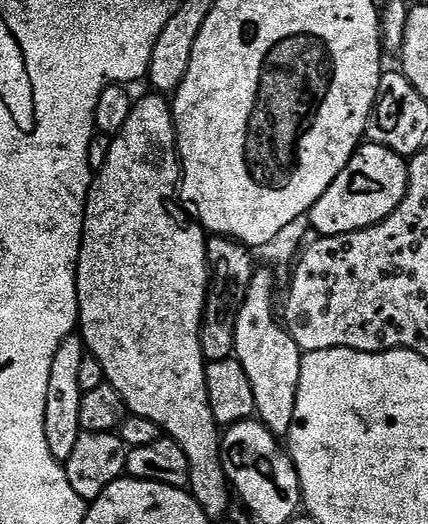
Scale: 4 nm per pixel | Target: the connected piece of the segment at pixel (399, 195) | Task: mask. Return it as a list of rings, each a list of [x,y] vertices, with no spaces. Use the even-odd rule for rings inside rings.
[[[362,142],[351,161],[331,181],[327,193],[315,201],[307,216],[309,226],[318,236],[346,235],[362,231],[383,221],[403,201],[409,184],[409,164],[406,156],[378,143]]]

